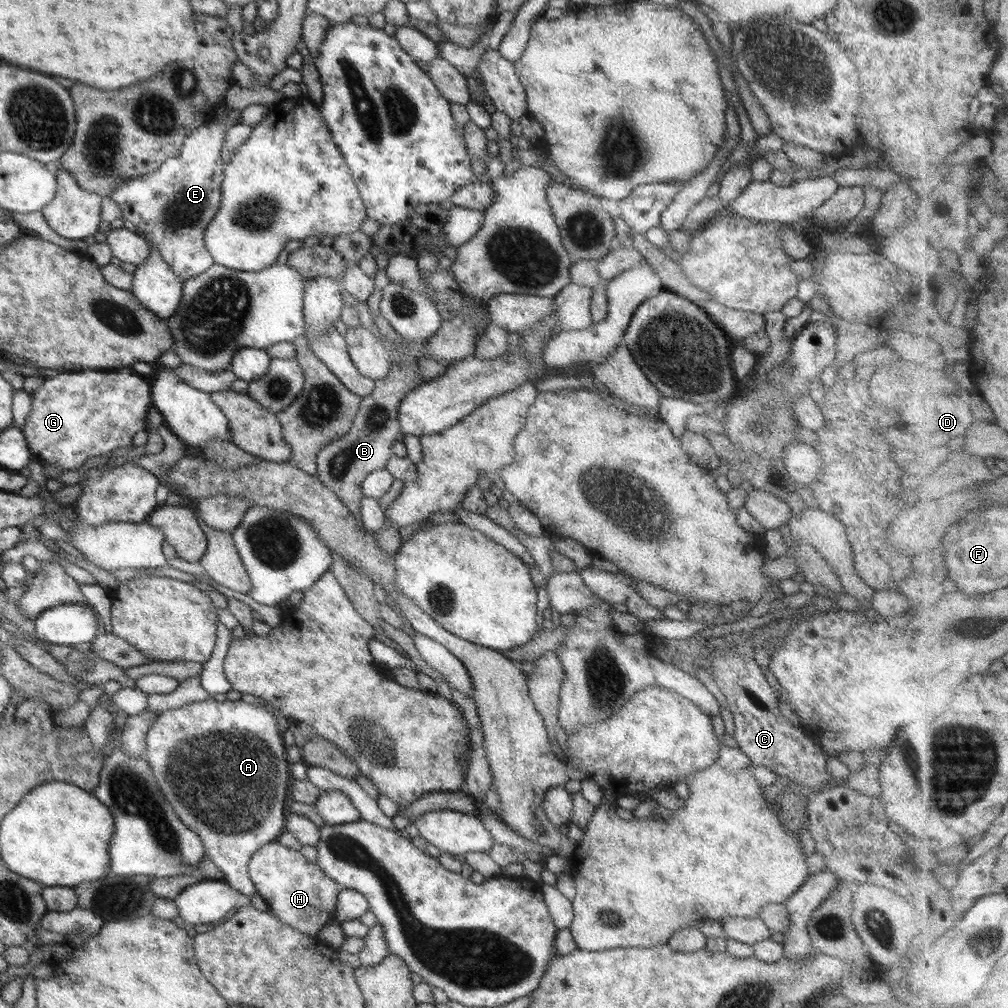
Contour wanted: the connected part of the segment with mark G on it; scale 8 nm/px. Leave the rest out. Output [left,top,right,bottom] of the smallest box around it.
[23,367,151,471]

